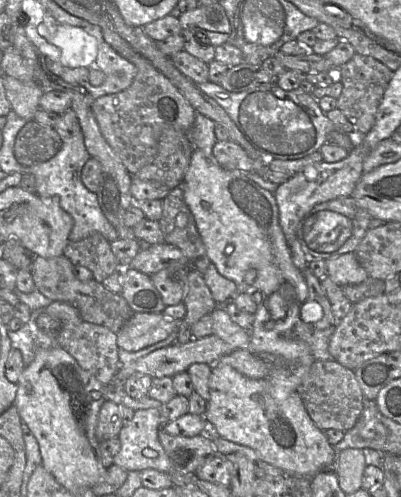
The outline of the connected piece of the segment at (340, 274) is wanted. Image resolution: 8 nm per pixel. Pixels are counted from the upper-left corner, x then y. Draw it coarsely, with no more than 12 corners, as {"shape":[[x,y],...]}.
{"shape":[[353,252],[325,260],[327,276],[339,286],[368,276]]}

